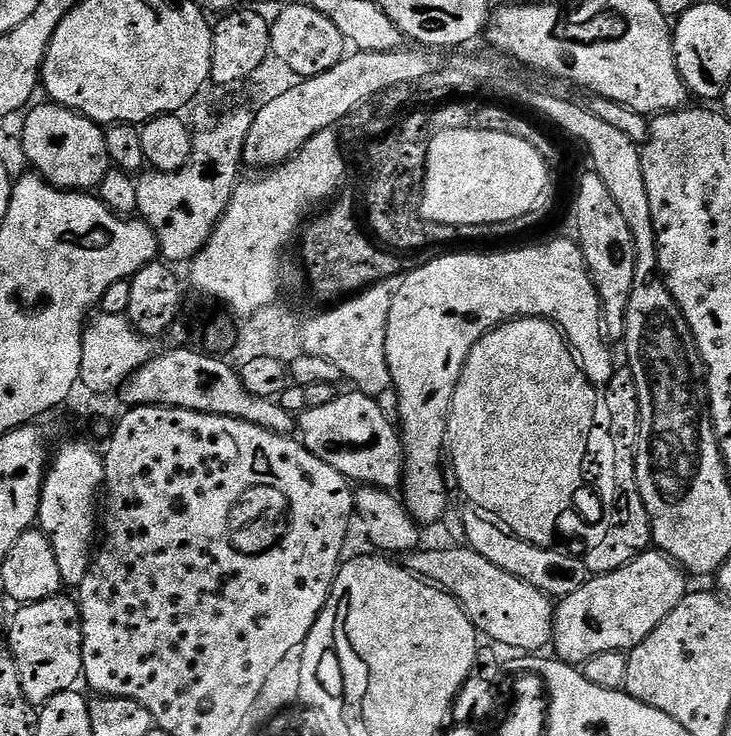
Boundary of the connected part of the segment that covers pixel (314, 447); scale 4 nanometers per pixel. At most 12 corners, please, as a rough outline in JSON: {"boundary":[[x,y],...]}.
{"boundary":[[359,390],[298,417],[306,450],[350,482],[396,490],[404,442]]}

